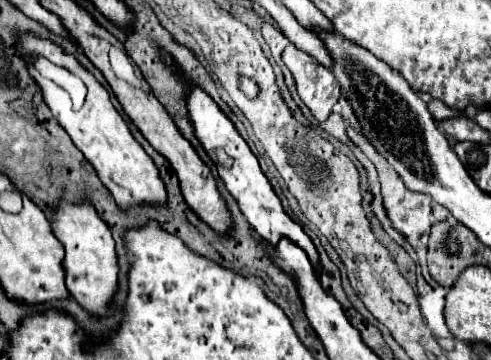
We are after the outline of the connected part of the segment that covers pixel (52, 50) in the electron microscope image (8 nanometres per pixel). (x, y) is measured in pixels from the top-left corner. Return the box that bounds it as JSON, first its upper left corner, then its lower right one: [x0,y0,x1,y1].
[18,34,166,212]

